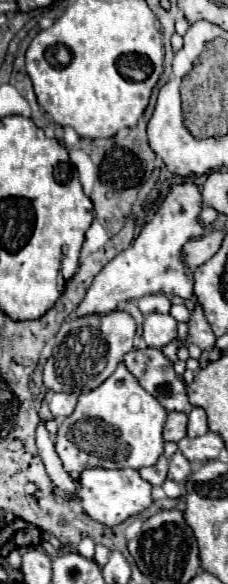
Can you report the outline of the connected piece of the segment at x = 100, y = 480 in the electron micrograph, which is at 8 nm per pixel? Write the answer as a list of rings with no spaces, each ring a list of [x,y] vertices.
[[[87,468],[79,474],[77,480],[77,500],[87,516],[93,520],[105,524],[105,526],[115,526],[121,524],[123,520],[137,516],[145,508],[151,506],[151,484],[147,484],[137,470],[105,470],[105,468]]]

